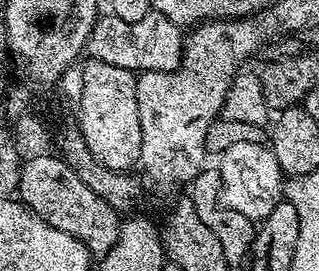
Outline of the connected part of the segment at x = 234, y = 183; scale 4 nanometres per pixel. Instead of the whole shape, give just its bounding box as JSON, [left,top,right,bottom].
[217,144,285,220]

